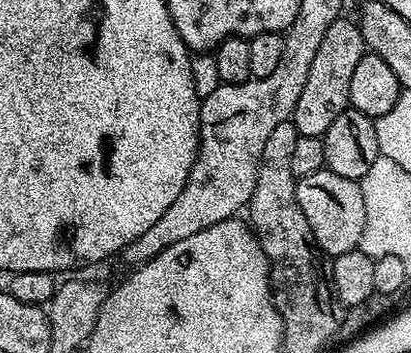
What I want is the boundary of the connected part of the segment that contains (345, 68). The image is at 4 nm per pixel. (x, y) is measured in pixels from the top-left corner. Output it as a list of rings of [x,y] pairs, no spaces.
[[[341,16],[329,24],[321,45],[317,48],[317,56],[313,56],[313,65],[309,68],[309,76],[305,79],[305,88],[301,91],[301,100],[297,100],[293,121],[299,136],[317,136],[323,133],[341,116],[341,112],[349,109],[349,84],[353,80],[353,71],[361,56],[368,53],[365,40],[359,31],[358,21]]]

